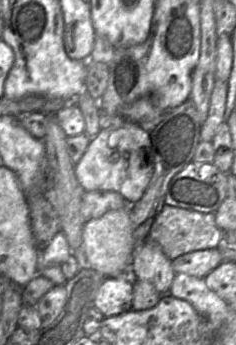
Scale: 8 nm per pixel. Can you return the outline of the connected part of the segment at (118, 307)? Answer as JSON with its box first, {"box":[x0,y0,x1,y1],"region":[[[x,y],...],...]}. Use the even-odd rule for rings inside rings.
{"box":[94,277,133,317],"region":[[[107,277],[97,291],[94,307],[112,317],[131,310],[132,300],[133,277]]]}

